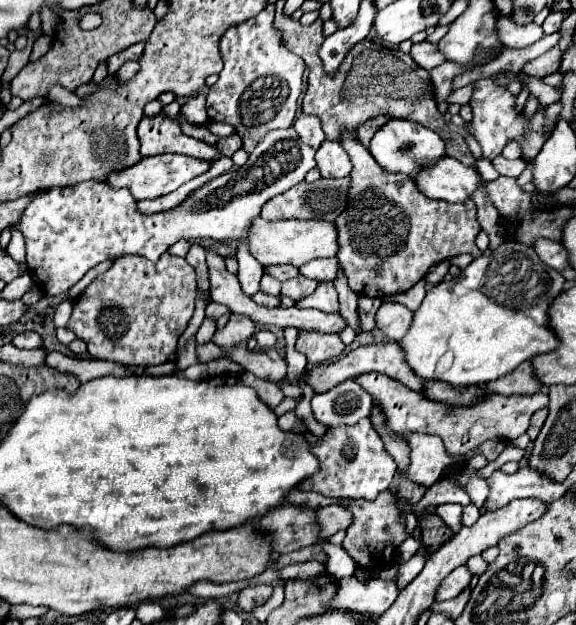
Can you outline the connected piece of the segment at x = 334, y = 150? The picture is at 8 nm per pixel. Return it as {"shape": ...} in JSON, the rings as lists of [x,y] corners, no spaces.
{"shape":[[[325,139],[325,143],[317,149],[315,161],[321,177],[347,177],[351,173],[349,155],[343,151],[343,145],[339,141]]]}

